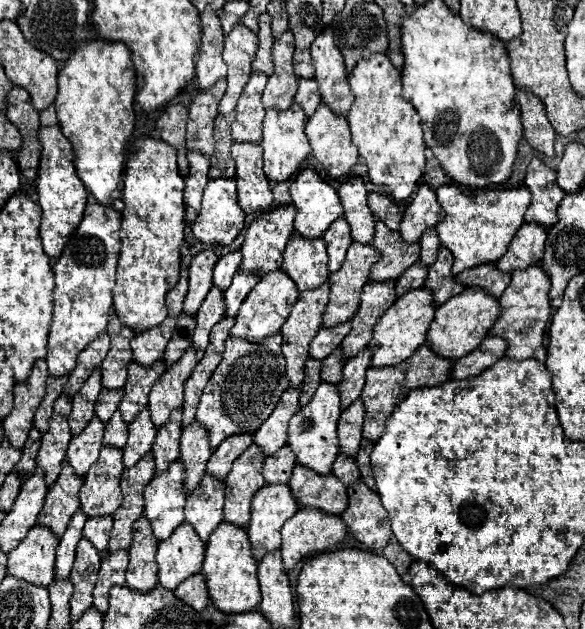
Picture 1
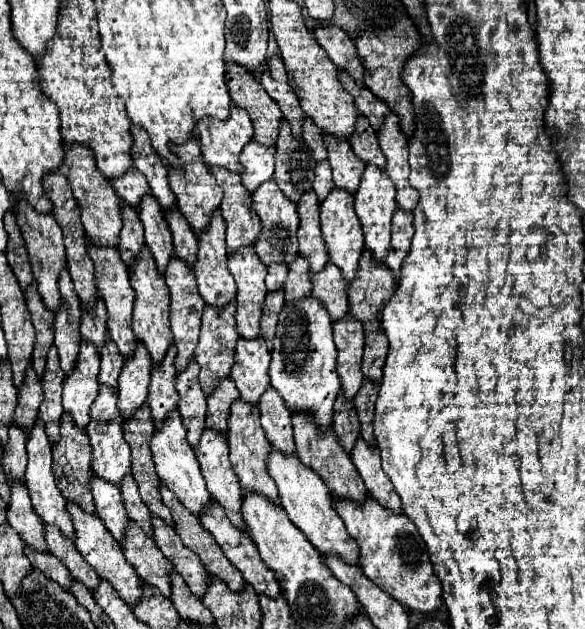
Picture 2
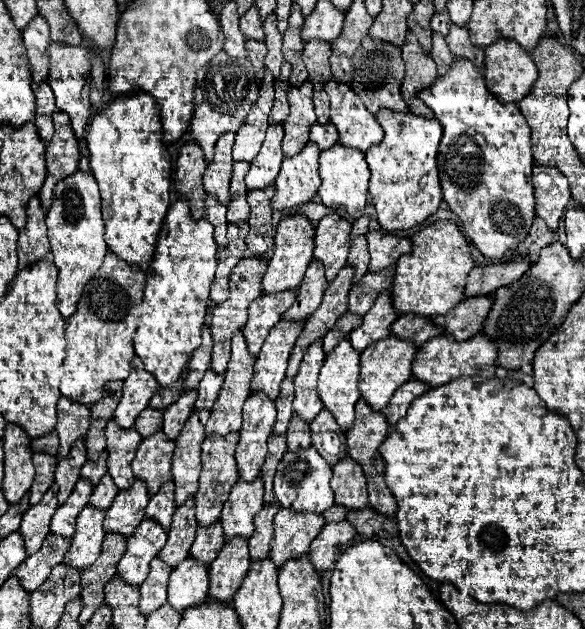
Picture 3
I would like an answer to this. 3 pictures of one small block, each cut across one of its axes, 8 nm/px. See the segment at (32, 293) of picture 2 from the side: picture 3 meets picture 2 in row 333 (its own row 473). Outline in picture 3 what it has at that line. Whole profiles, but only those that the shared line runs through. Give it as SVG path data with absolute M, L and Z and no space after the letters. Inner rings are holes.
M34 454L32 462L34 462L34 468L36 468L36 480L30 488L30 504L34 506L42 500L46 490L52 486L58 460L54 460L54 456L48 456L48 454Z

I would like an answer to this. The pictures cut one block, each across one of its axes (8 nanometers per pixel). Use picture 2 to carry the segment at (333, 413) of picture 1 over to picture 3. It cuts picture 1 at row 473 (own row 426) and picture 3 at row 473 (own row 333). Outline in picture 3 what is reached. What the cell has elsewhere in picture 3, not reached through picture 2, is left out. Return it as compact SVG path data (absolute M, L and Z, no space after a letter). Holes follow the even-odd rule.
M314 448L298 450L298 452L286 452L286 456L280 460L276 478L274 478L274 494L282 508L290 508L294 512L314 512L322 514L330 506L334 506L334 494L330 488L332 478L332 466L322 460L322 456Z

